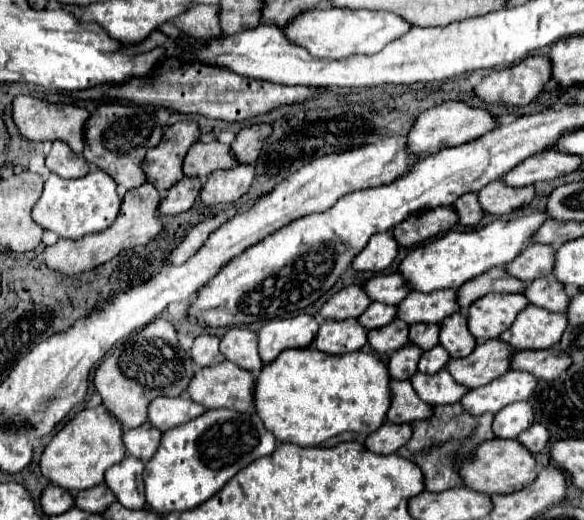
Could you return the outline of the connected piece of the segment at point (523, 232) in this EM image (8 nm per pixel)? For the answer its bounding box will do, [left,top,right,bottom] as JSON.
[397,213,549,293]

